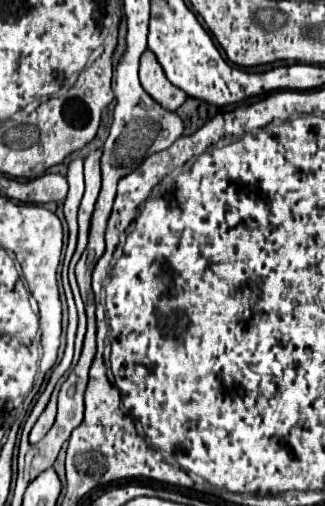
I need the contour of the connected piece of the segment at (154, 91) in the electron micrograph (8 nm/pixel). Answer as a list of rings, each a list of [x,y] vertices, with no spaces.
[[[144,51],[140,57],[140,83],[144,91],[168,111],[176,111],[188,97],[184,91],[172,87],[172,83],[164,79],[164,71],[156,63],[156,57],[152,57],[152,51]]]

